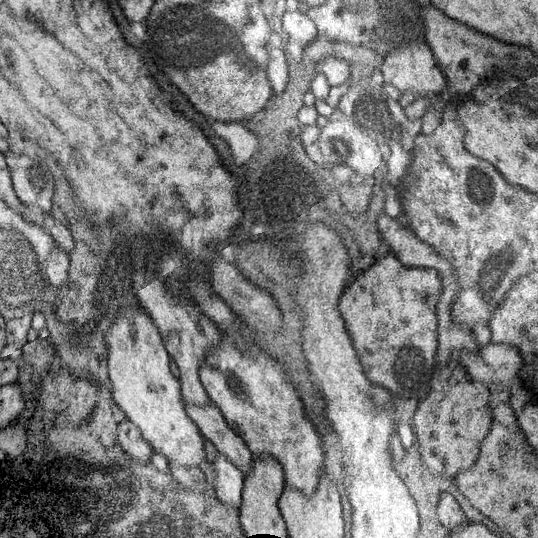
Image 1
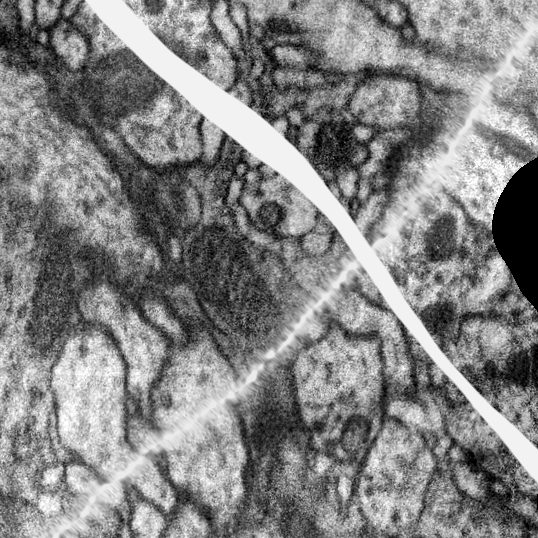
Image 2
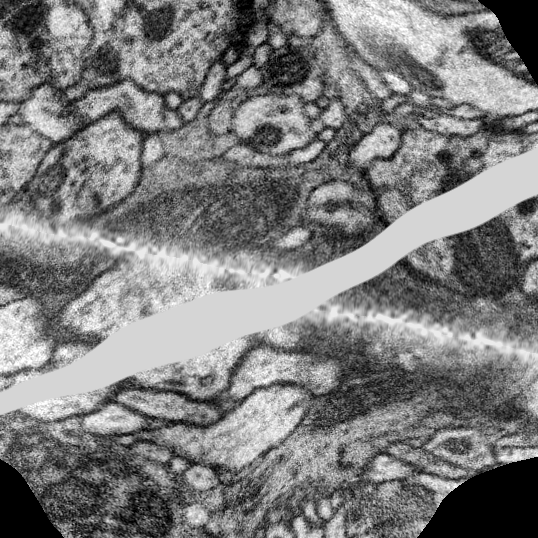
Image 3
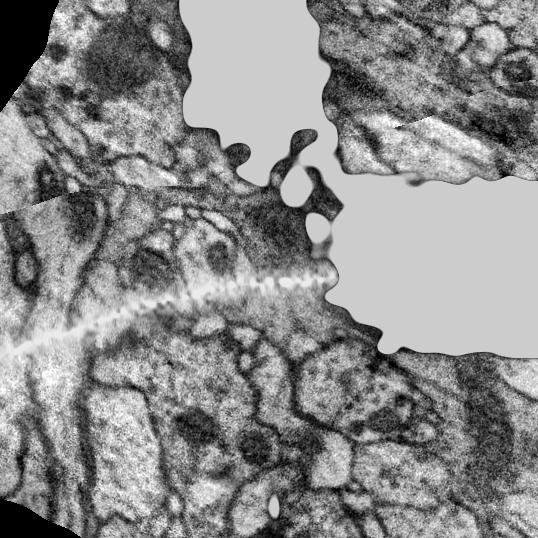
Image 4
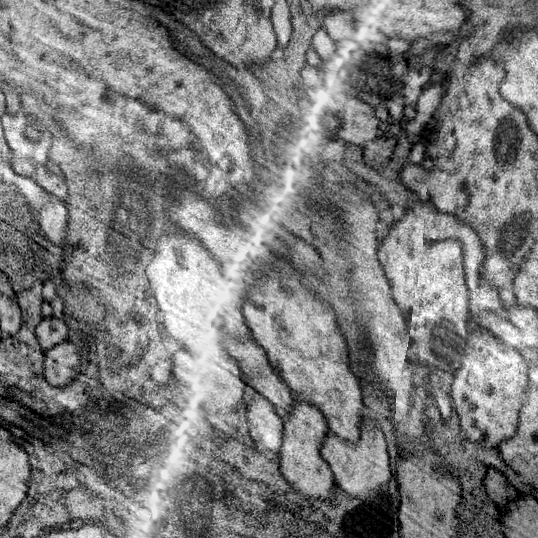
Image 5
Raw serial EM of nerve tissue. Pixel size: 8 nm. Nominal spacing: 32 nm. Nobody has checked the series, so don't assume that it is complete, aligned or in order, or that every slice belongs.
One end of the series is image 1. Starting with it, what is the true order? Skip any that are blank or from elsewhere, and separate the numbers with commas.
1, 5, 2, 3, 4

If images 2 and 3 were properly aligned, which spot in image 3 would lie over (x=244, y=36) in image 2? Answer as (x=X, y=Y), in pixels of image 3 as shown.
(x=440, y=113)

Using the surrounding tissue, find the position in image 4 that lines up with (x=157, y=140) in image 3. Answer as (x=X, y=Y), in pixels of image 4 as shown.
(x=287, y=347)

